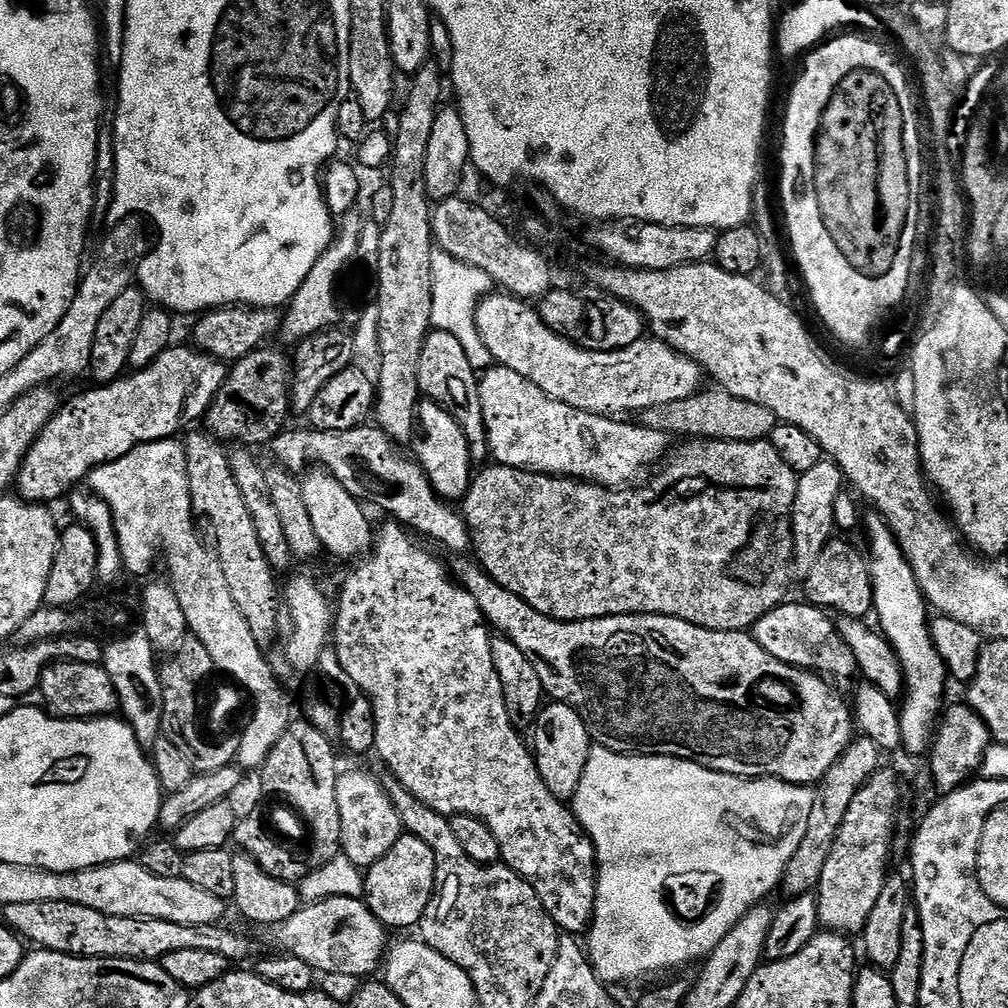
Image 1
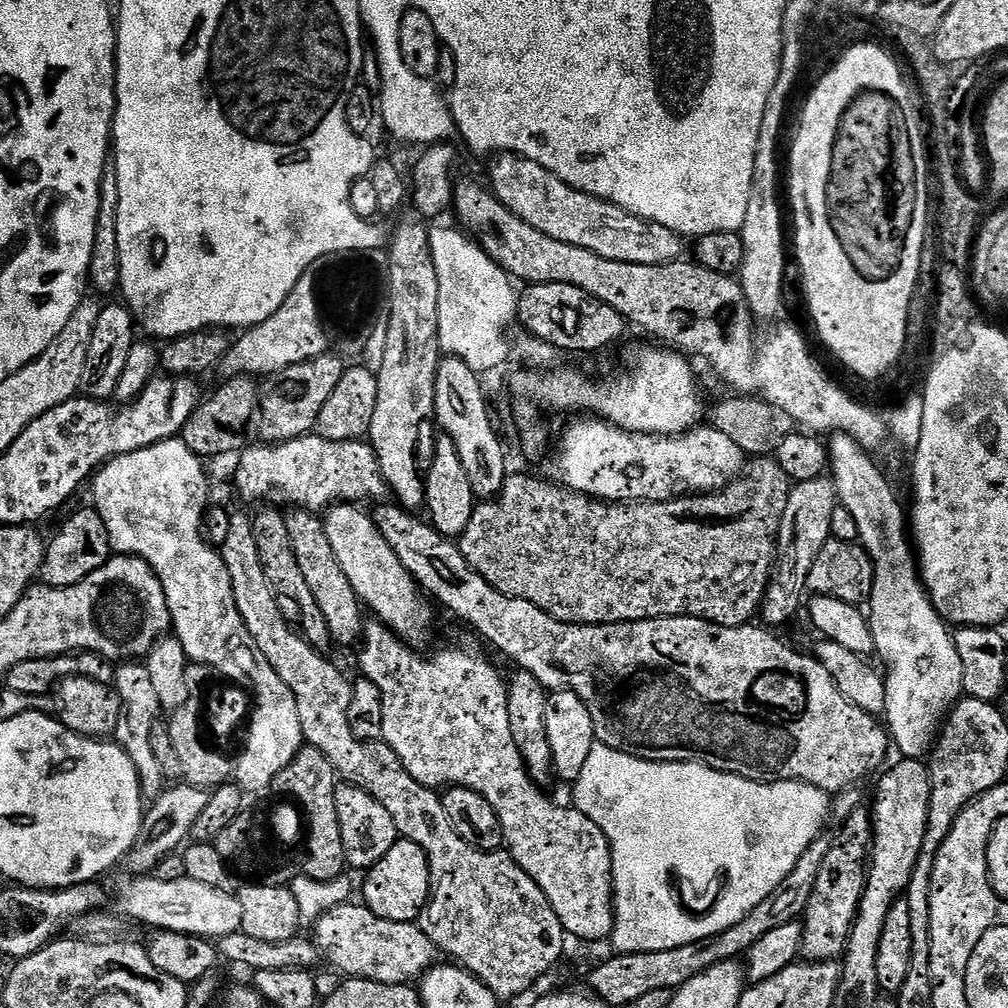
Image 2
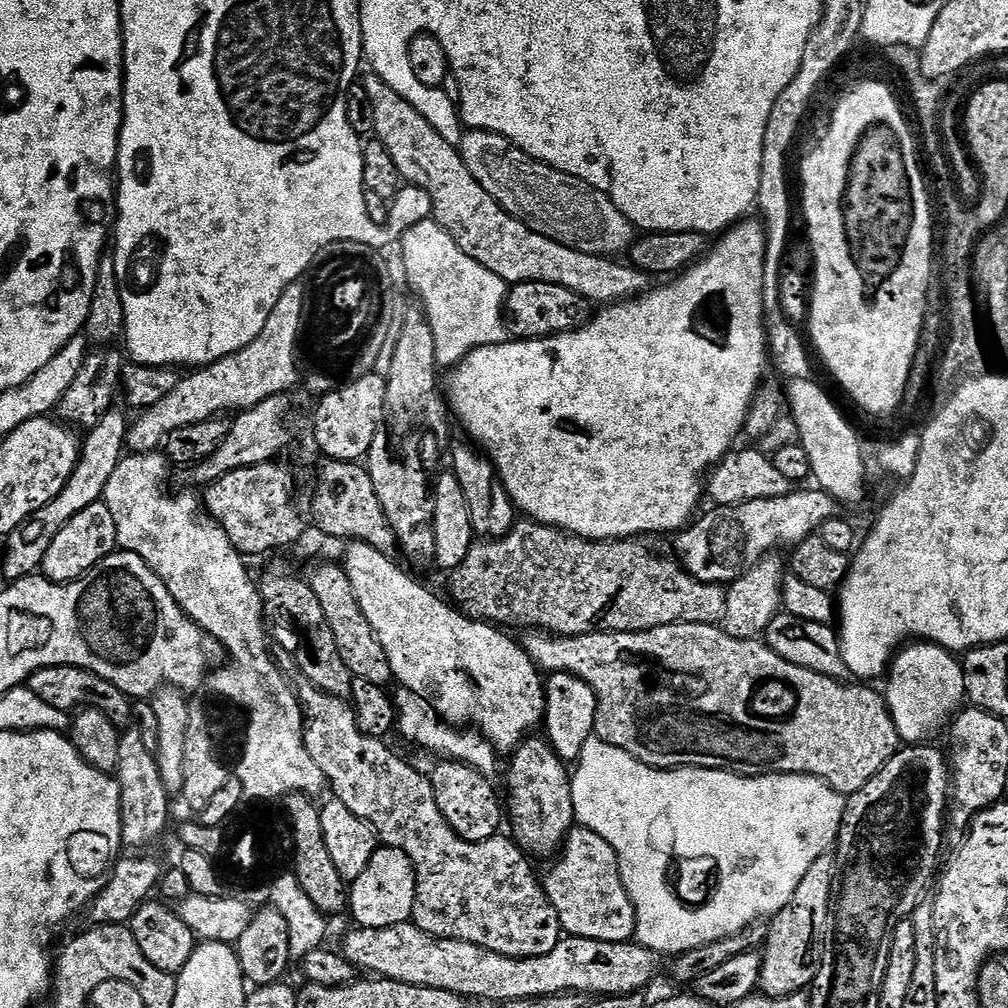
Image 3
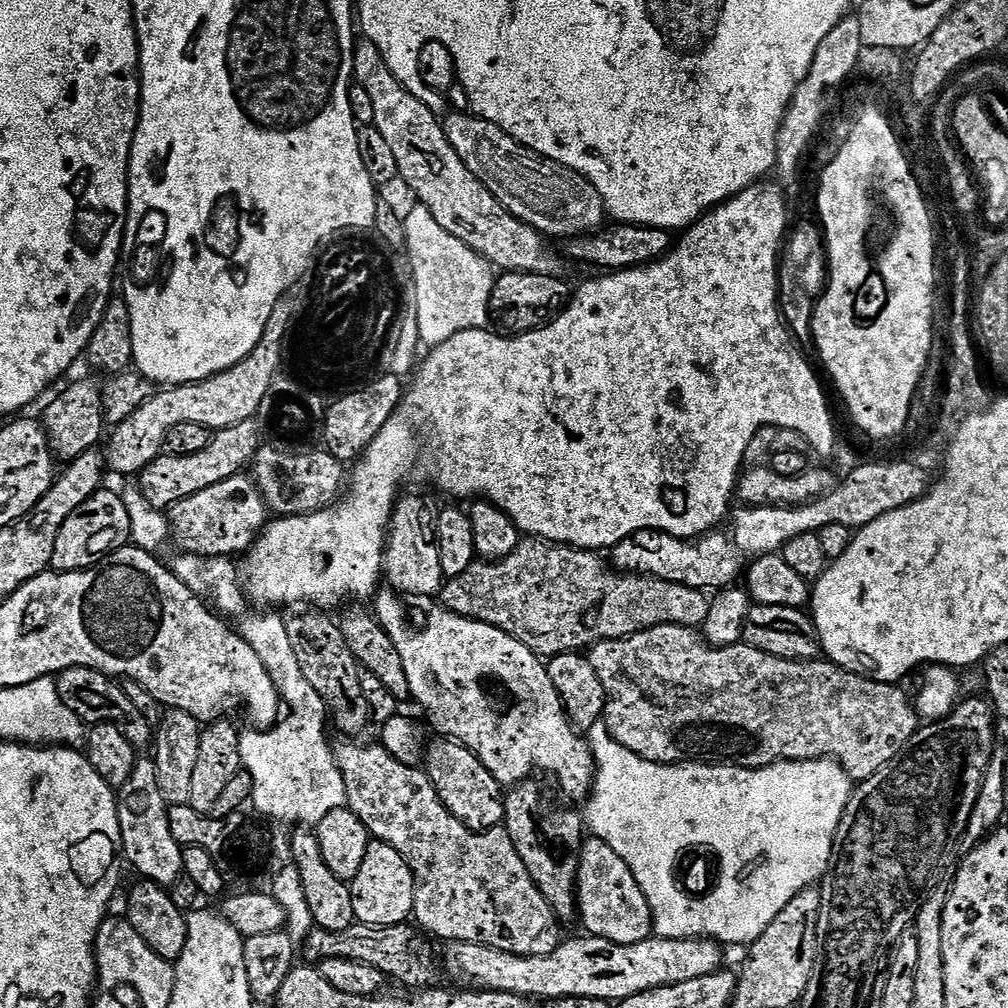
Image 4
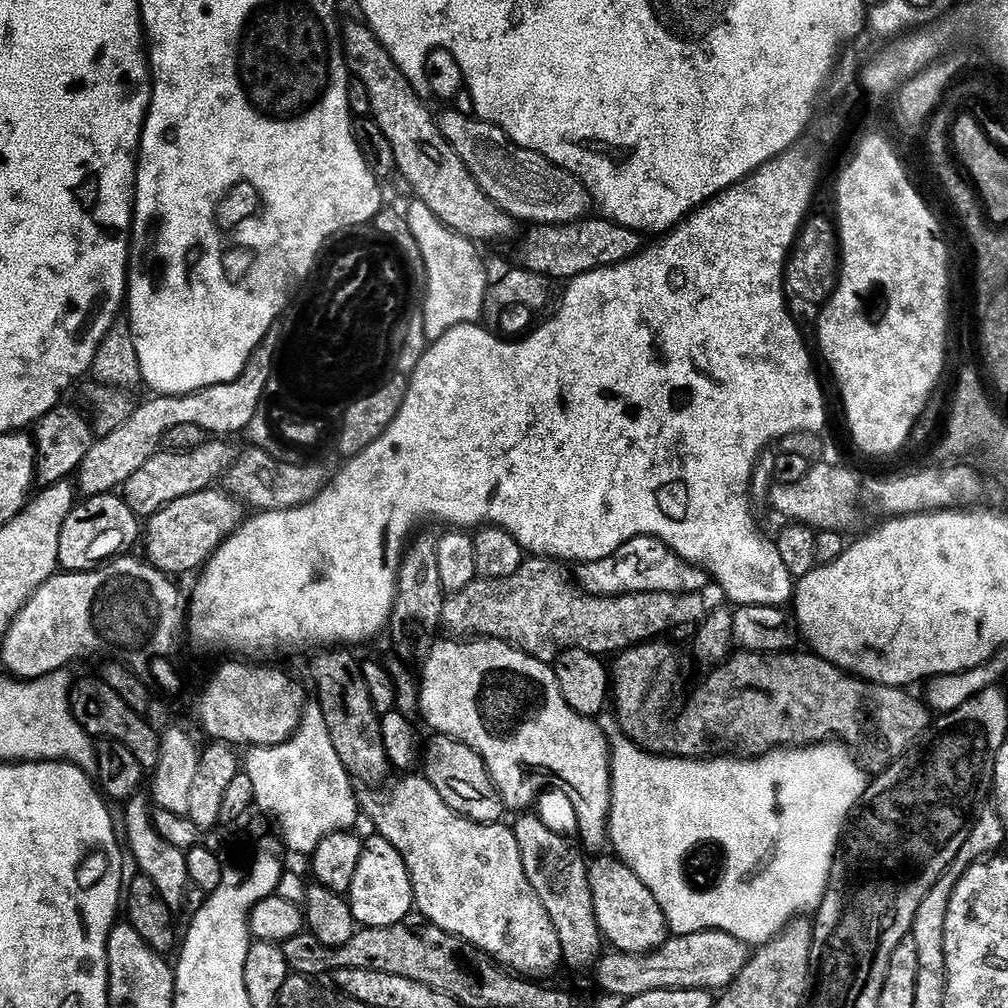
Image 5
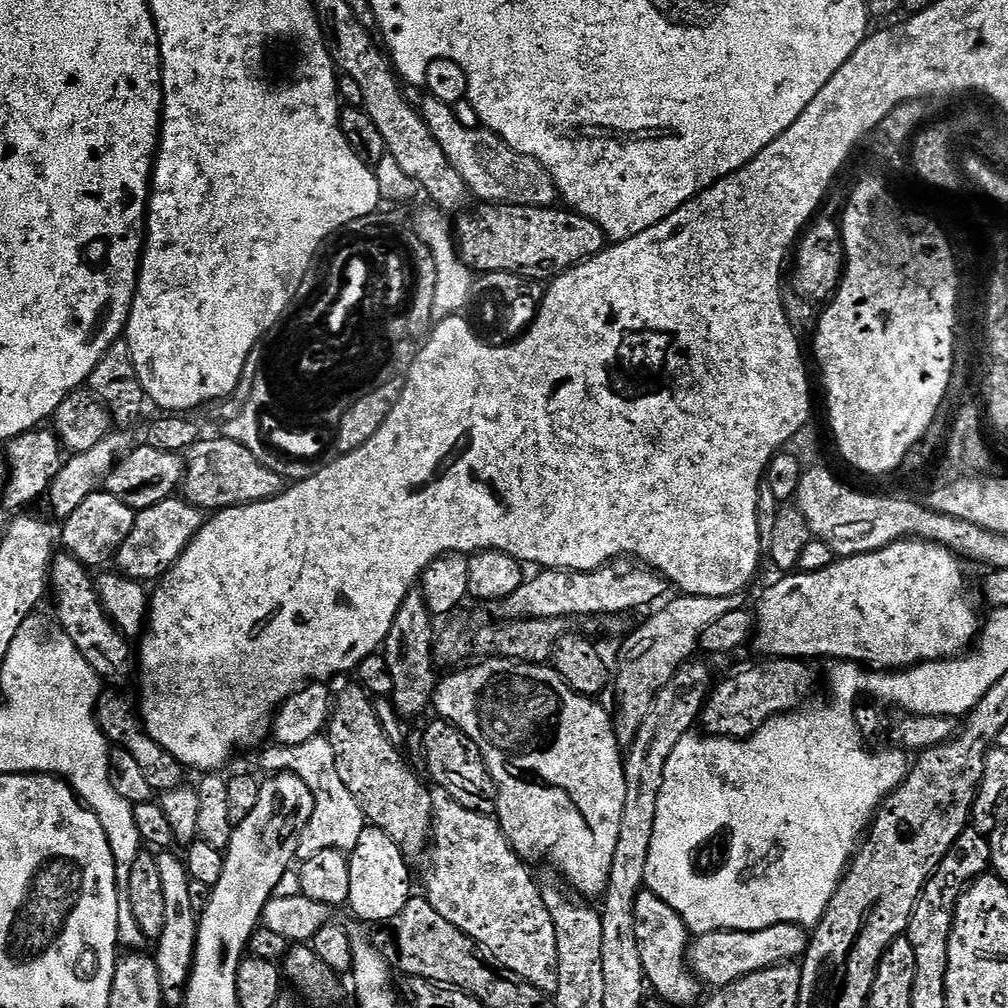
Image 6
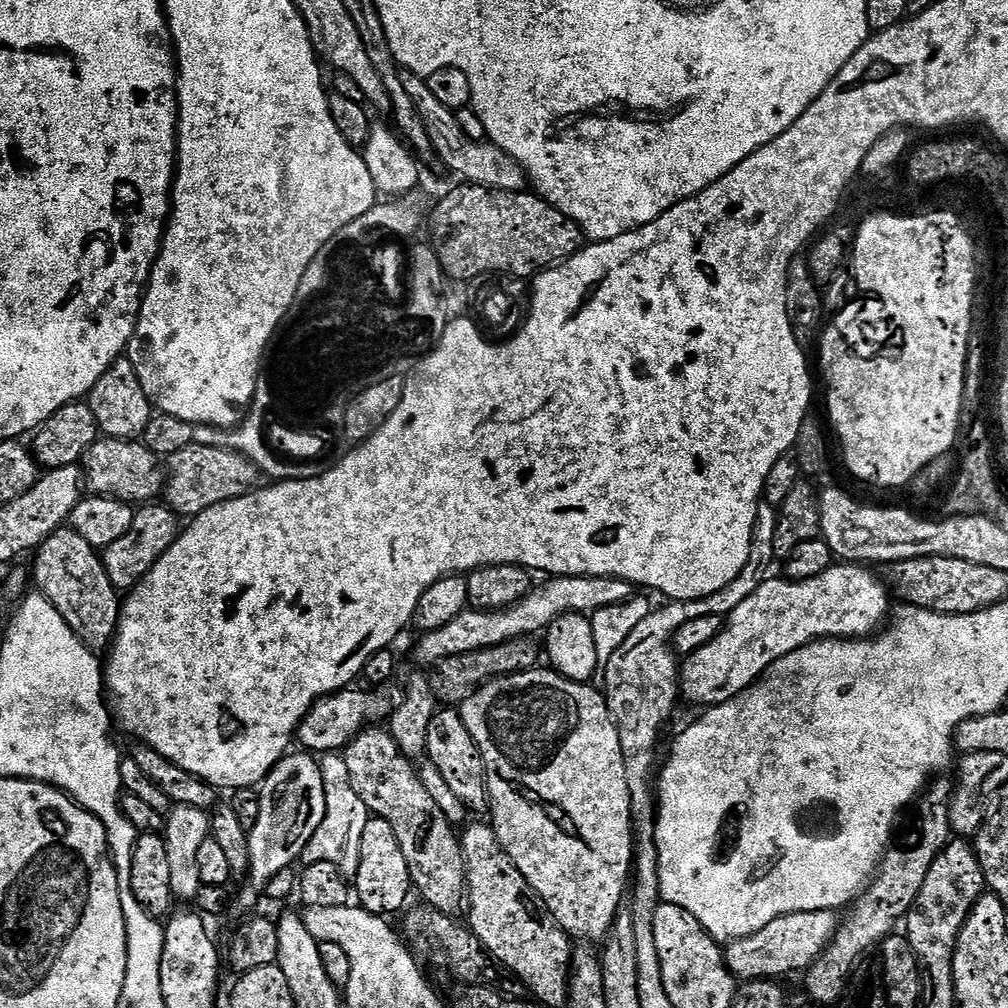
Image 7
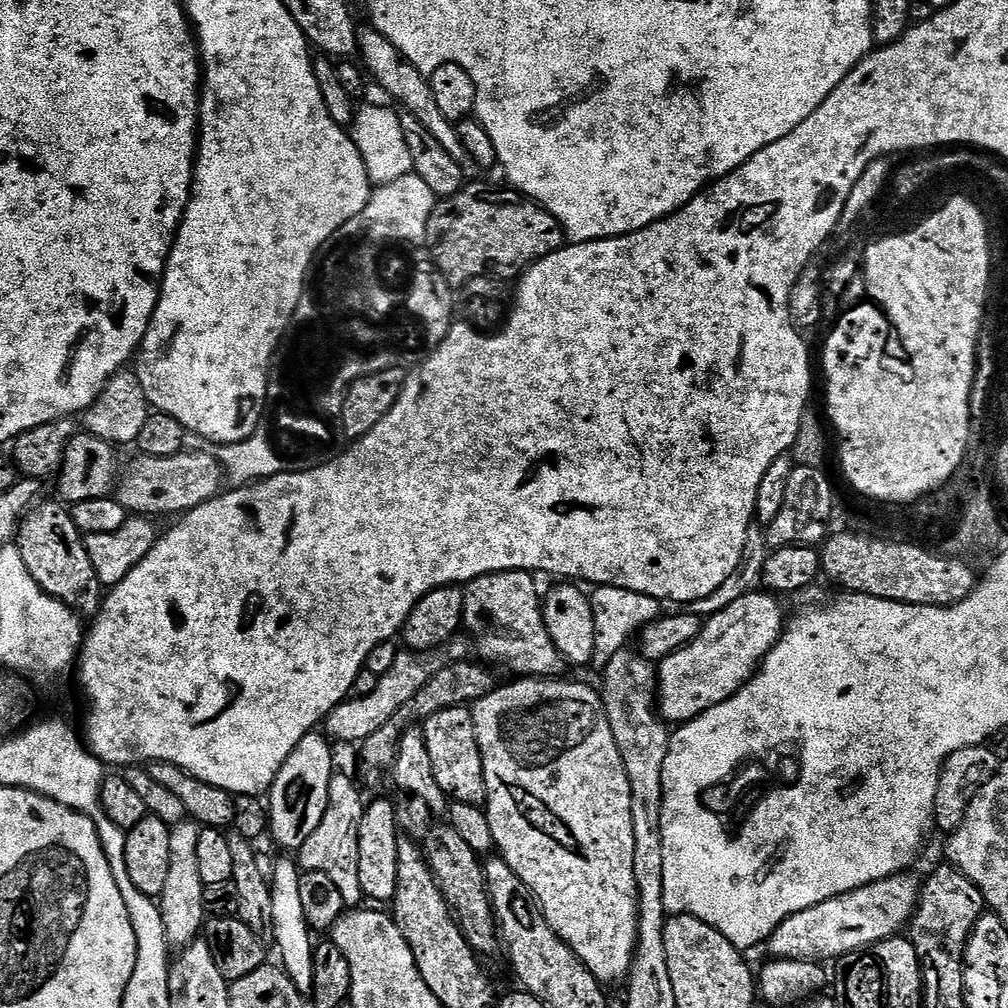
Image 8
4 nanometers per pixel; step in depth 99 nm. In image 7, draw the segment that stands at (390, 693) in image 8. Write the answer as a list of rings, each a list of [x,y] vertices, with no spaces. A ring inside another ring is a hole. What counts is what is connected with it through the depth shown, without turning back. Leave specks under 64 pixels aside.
[[[553,576],[545,581],[545,584],[537,583],[524,597],[510,606],[491,610],[469,606],[462,614],[458,614],[458,618],[446,622],[446,626],[438,626],[438,630],[423,633],[416,644],[417,662],[434,666],[458,654],[470,654],[474,650],[498,646],[502,642],[532,638],[543,633],[552,625],[554,618],[562,614],[591,614],[603,607],[626,603],[634,596],[633,584],[609,576]],[[352,686],[342,692],[333,692],[331,696],[322,696],[316,705],[302,718],[295,739],[300,740],[299,747],[312,754],[336,754],[348,747],[349,741],[369,726],[387,721],[394,707],[393,701],[383,696],[383,691],[371,690],[359,692]]]

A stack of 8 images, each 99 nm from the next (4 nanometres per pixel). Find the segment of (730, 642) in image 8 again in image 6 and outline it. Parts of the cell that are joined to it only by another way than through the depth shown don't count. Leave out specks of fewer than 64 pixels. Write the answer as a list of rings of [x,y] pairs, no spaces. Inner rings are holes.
[[[909,538],[877,552],[833,559],[826,570],[781,575],[777,584],[765,590],[760,609],[755,609],[754,645],[768,658],[825,656],[828,662],[851,660],[876,670],[899,670],[928,660],[959,657],[982,627],[971,598],[964,593],[963,566],[961,557],[949,548]]]

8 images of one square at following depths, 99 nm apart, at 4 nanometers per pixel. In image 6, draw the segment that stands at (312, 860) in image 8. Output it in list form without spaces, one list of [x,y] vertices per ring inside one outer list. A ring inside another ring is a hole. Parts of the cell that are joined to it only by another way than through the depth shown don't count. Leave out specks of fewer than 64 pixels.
[[[323,735],[315,736],[310,742],[302,742],[293,748],[283,746],[272,746],[272,749],[264,756],[265,773],[292,773],[297,776],[310,788],[310,794],[314,794],[314,814],[307,826],[300,831],[300,841],[296,851],[296,860],[303,862],[306,858],[314,858],[314,854],[322,850],[338,850],[351,854],[354,846],[358,846],[358,838],[362,838],[362,830],[366,826],[364,812],[358,806],[354,794],[346,790],[342,778],[338,778],[338,766],[334,762],[334,746]]]

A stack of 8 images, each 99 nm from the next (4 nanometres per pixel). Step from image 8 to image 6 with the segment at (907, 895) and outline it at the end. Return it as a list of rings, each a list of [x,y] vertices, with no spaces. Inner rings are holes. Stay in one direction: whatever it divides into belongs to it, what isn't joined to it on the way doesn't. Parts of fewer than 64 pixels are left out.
[[[775,924],[757,932],[706,932],[695,937],[690,948],[690,967],[705,985],[719,990],[758,970],[796,962],[808,950],[809,933],[798,924]]]

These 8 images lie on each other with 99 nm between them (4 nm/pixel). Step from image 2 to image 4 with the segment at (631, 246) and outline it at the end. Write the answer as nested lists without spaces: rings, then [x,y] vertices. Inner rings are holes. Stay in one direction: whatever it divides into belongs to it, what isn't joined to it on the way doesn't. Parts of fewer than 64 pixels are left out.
[[[453,111],[443,117],[442,123],[450,146],[454,146],[458,158],[462,158],[474,178],[478,178],[482,186],[486,186],[486,190],[498,198],[507,212],[537,232],[548,238],[575,238],[588,233],[595,234],[605,227],[604,200],[587,176],[547,160],[529,148],[523,148],[497,124],[483,120],[480,116]]]

